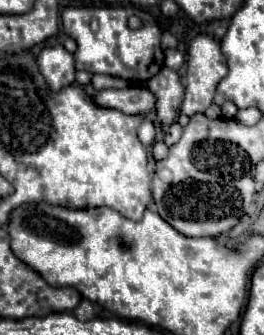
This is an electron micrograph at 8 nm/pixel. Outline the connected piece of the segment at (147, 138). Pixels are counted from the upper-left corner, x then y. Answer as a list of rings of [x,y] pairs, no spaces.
[[[144,119],[144,121],[142,121],[142,125],[138,127],[138,139],[148,147],[148,145],[152,145],[152,143],[154,143],[154,135],[156,135],[156,131],[154,131],[152,121]]]

